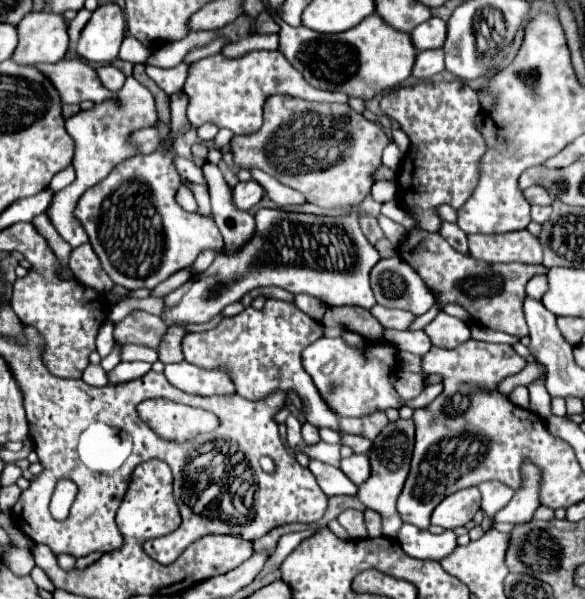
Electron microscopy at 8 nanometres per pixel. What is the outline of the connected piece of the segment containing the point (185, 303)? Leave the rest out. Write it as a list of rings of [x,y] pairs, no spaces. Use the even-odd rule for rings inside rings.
[[[258,209],[256,213],[256,237],[240,249],[240,253],[226,255],[218,253],[214,263],[200,275],[192,277],[182,287],[174,289],[170,295],[166,295],[166,313],[164,323],[206,323],[216,313],[220,313],[226,305],[240,301],[244,293],[256,287],[266,285],[278,285],[284,287],[290,293],[308,293],[320,299],[328,307],[342,307],[342,305],[354,305],[354,307],[372,307],[376,305],[376,299],[370,289],[370,269],[380,261],[380,255],[374,245],[368,243],[368,239],[362,235],[356,213],[350,213],[346,217],[316,217],[316,215],[304,215],[304,213],[286,213],[280,209]]]

